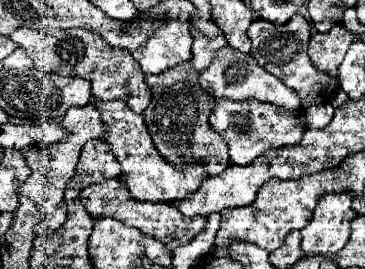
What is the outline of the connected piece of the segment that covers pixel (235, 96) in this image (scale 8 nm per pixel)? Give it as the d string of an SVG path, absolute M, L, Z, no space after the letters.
M227 45L215 53L215 61L201 73L201 87L205 91L209 91L213 97L225 97L225 99L233 99L233 101L259 99L259 101L275 103L277 107L283 107L287 111L295 111L301 107L299 95L295 95L295 91L287 89L287 85L281 83L281 79L275 79L273 75L269 75L269 71L263 71L251 55L239 53Z

